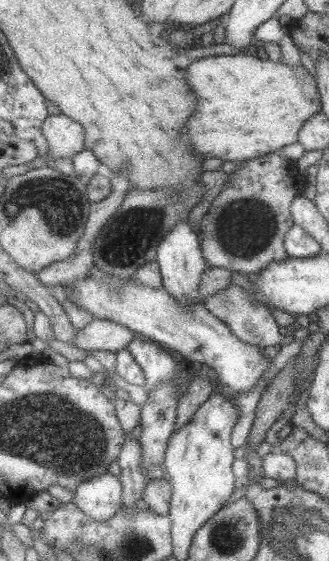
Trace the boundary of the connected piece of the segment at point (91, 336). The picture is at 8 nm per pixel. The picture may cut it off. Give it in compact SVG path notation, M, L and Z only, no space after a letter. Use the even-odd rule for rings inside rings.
M93 317L92 322L77 329L74 347L85 351L107 351L118 353L140 336L132 333L125 326L106 319Z

